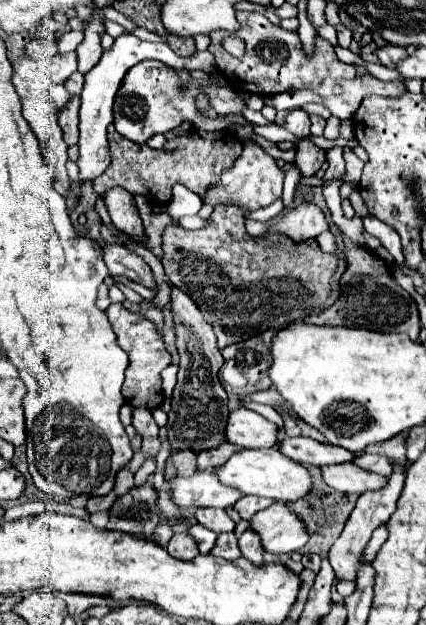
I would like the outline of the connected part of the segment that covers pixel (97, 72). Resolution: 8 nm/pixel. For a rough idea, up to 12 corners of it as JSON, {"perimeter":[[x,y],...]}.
{"perimeter":[[116,37],[84,75],[80,183],[108,167],[106,129],[126,71],[144,59],[216,71],[210,51],[182,59],[167,44]]}

